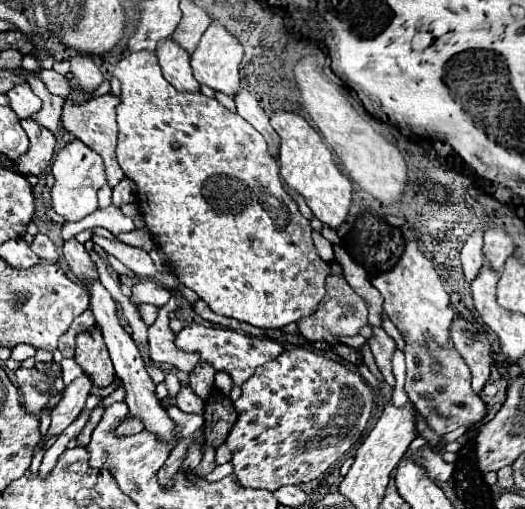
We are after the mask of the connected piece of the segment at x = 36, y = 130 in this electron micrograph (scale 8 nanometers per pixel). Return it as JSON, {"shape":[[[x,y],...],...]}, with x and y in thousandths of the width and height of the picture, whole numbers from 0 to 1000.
{"shape":[[[40,234],[40,250],[55,269],[55,297],[32,312],[32,336],[44,344],[82,344],[101,308],[105,269],[63,234]]]}

